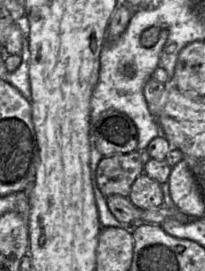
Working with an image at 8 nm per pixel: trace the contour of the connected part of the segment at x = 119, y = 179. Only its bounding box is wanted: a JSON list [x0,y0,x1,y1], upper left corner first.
[96,150,144,197]

